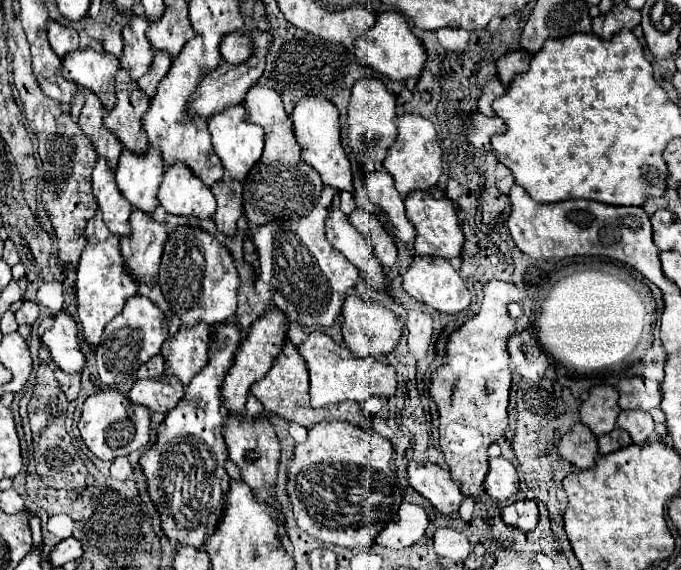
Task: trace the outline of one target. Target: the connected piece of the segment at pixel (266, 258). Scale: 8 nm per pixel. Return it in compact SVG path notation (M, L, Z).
M315 203L311 213L289 217L287 221L271 221L257 227L253 243L259 251L259 277L269 281L275 291L273 303L287 315L291 323L307 327L329 327L341 315L341 305L349 287L357 285L359 269L351 265L325 237L325 221L329 209Z

